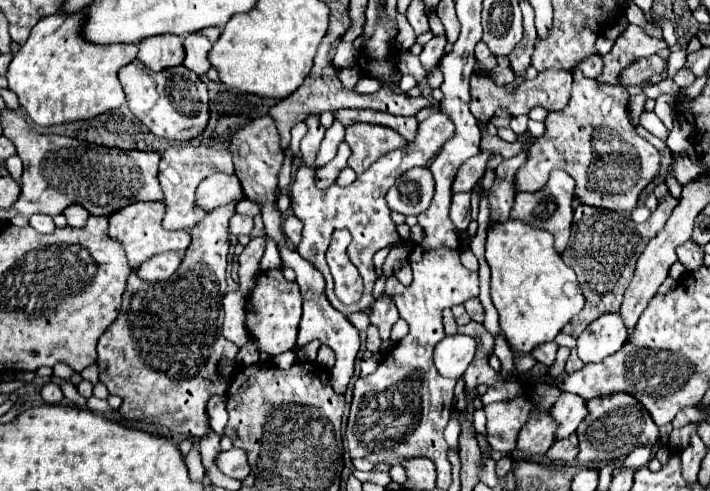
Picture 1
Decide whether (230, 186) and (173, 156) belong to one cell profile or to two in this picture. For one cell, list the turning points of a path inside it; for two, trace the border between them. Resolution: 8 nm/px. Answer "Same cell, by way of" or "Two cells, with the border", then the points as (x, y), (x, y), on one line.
Two cells, with the border (209, 212), (198, 207), (196, 203), (196, 189), (198, 185), (206, 177), (212, 176), (214, 173), (234, 173)

